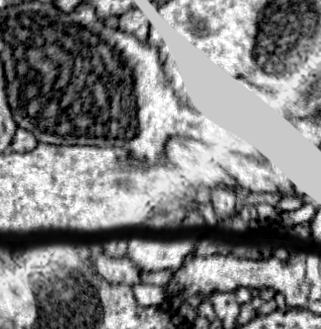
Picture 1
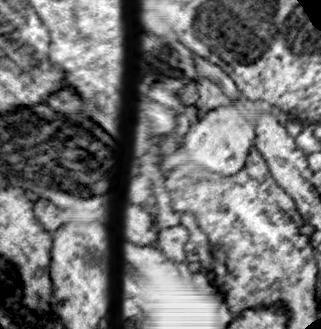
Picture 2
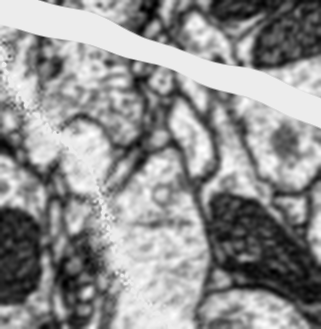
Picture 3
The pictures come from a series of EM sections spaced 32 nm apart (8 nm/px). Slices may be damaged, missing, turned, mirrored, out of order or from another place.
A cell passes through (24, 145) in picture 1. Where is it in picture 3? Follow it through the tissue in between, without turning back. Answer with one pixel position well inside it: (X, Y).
(219, 279)

